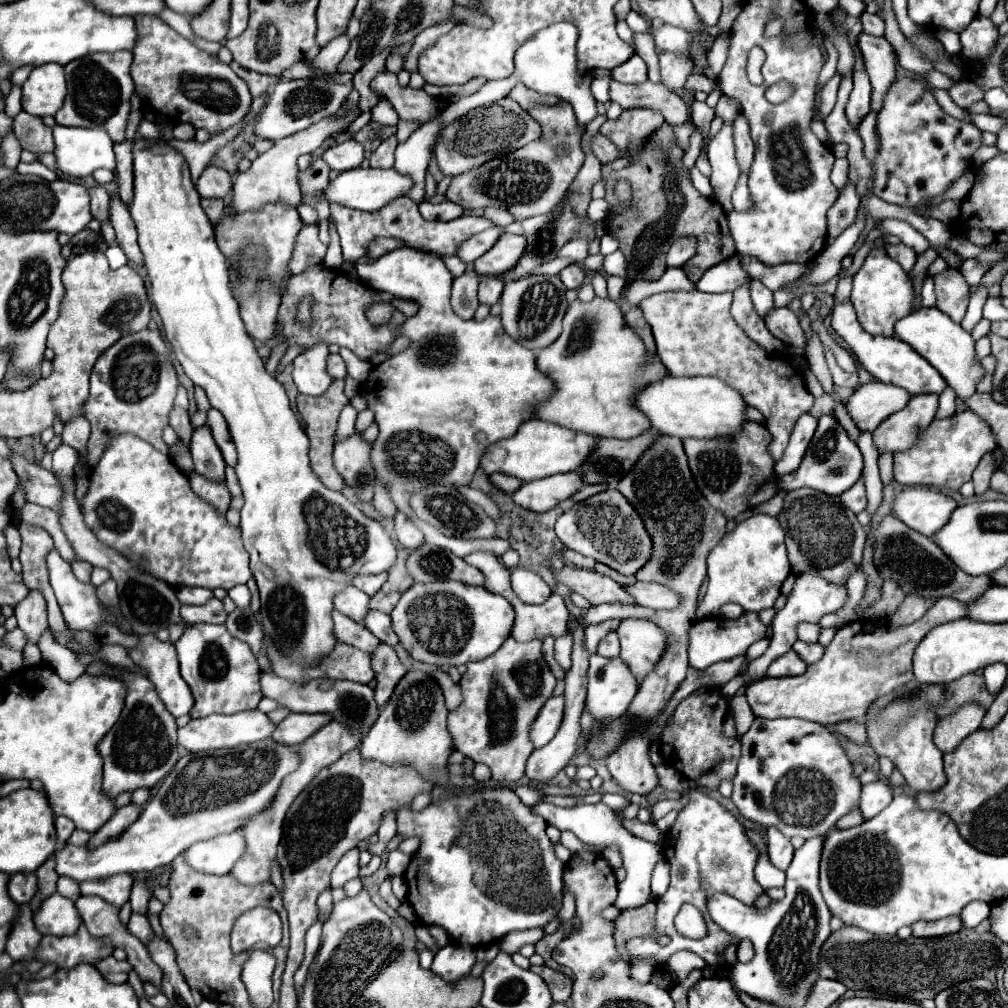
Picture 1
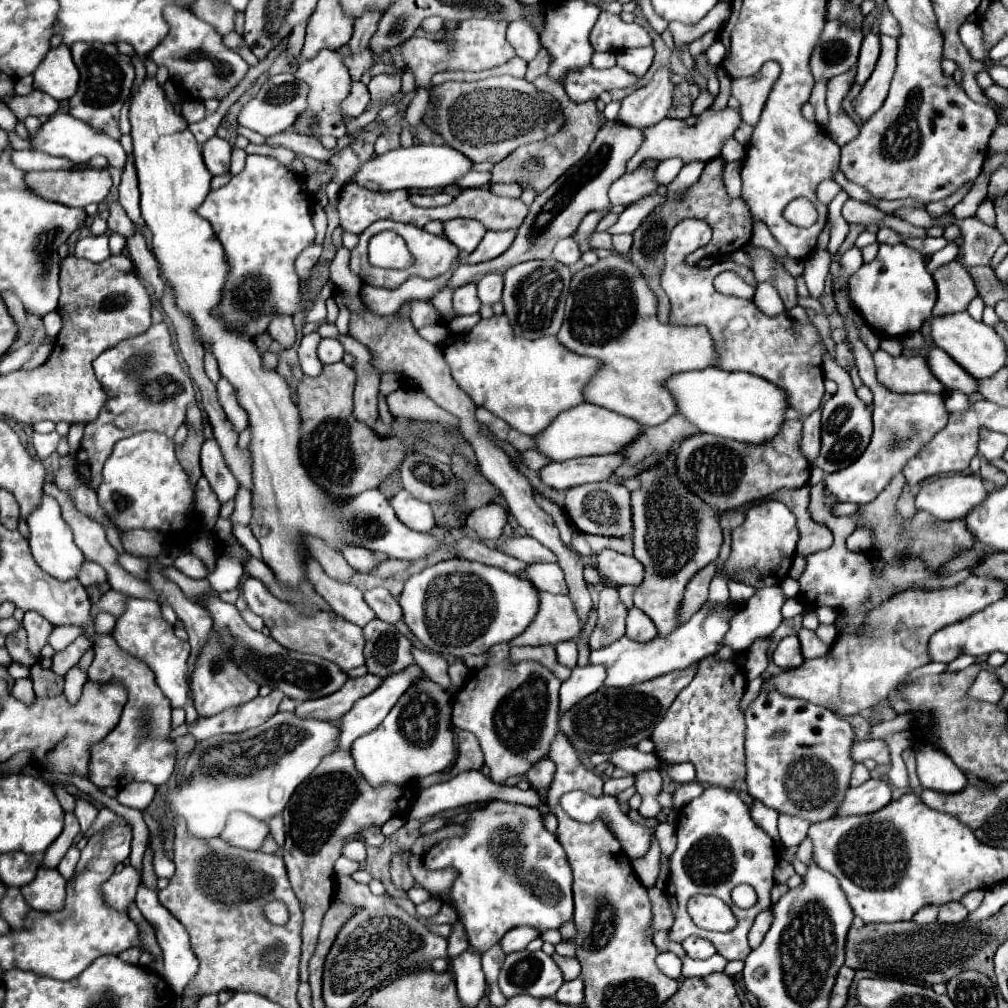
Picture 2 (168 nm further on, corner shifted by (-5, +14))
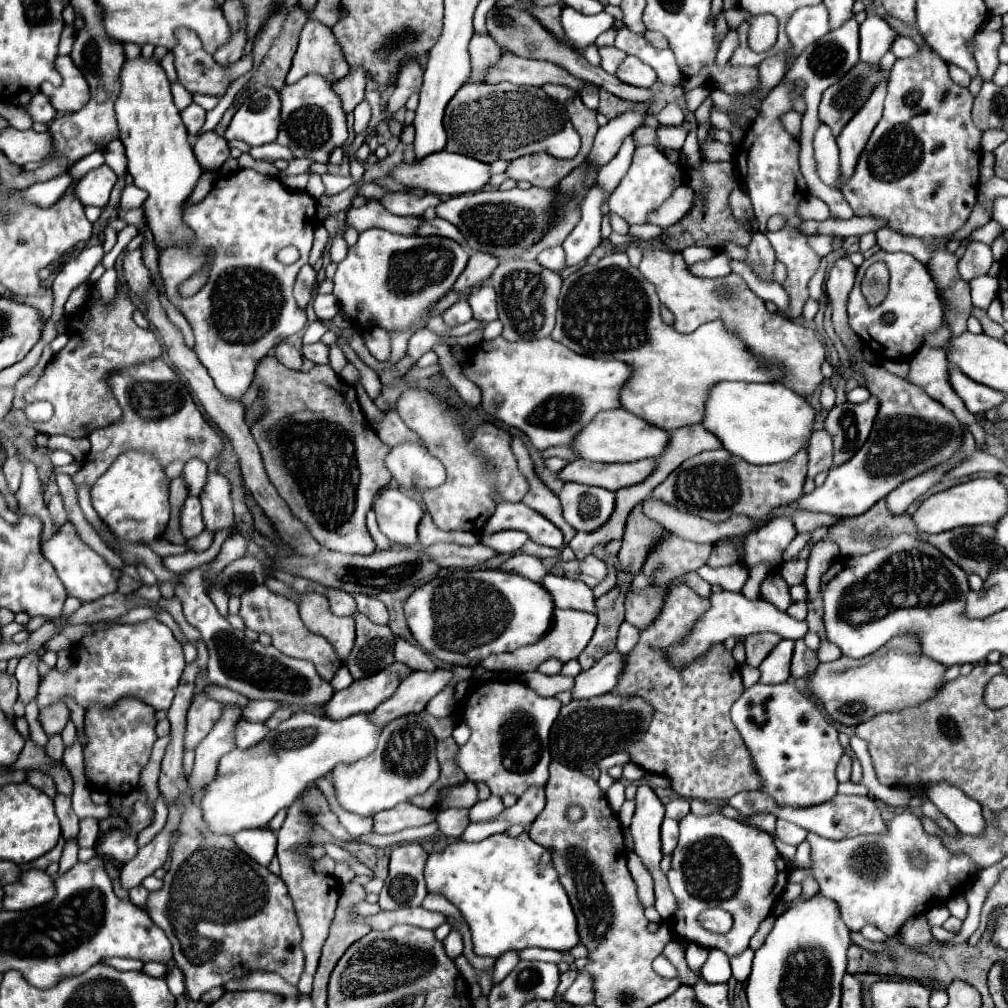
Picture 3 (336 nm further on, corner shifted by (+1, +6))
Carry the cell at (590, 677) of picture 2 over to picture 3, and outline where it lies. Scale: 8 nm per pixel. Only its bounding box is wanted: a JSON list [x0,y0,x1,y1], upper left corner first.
[571,650,625,698]

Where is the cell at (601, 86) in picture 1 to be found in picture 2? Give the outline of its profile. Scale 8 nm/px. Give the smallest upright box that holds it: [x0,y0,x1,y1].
[591,52,615,68]

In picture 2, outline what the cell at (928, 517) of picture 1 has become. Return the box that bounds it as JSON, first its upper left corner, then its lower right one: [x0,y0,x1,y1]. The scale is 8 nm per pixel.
[915,474,989,520]

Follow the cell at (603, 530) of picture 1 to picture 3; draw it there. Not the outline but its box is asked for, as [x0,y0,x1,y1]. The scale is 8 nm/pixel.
[559,482,615,530]

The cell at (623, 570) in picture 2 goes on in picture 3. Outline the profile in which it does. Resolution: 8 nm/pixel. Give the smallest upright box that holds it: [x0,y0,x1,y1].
[579,556,607,580]

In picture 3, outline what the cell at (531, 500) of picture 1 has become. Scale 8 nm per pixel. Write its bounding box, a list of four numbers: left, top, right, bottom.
[559,458,657,492]

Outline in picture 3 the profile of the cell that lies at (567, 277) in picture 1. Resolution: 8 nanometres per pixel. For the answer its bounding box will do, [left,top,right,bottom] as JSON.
[537,246,563,272]

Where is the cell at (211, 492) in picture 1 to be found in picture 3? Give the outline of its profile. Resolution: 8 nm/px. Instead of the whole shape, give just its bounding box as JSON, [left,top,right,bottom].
[181,496,203,538]

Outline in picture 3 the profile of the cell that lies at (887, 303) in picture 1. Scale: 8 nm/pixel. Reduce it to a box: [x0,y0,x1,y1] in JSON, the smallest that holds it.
[847,250,943,360]

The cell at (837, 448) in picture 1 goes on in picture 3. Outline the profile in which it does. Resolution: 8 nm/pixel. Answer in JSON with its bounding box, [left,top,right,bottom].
[825,396,879,466]

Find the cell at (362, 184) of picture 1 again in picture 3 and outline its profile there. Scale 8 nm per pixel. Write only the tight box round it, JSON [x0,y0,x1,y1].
[389,150,491,196]

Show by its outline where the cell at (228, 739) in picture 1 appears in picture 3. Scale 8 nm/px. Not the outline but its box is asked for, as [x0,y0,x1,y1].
[235,720,269,750]

